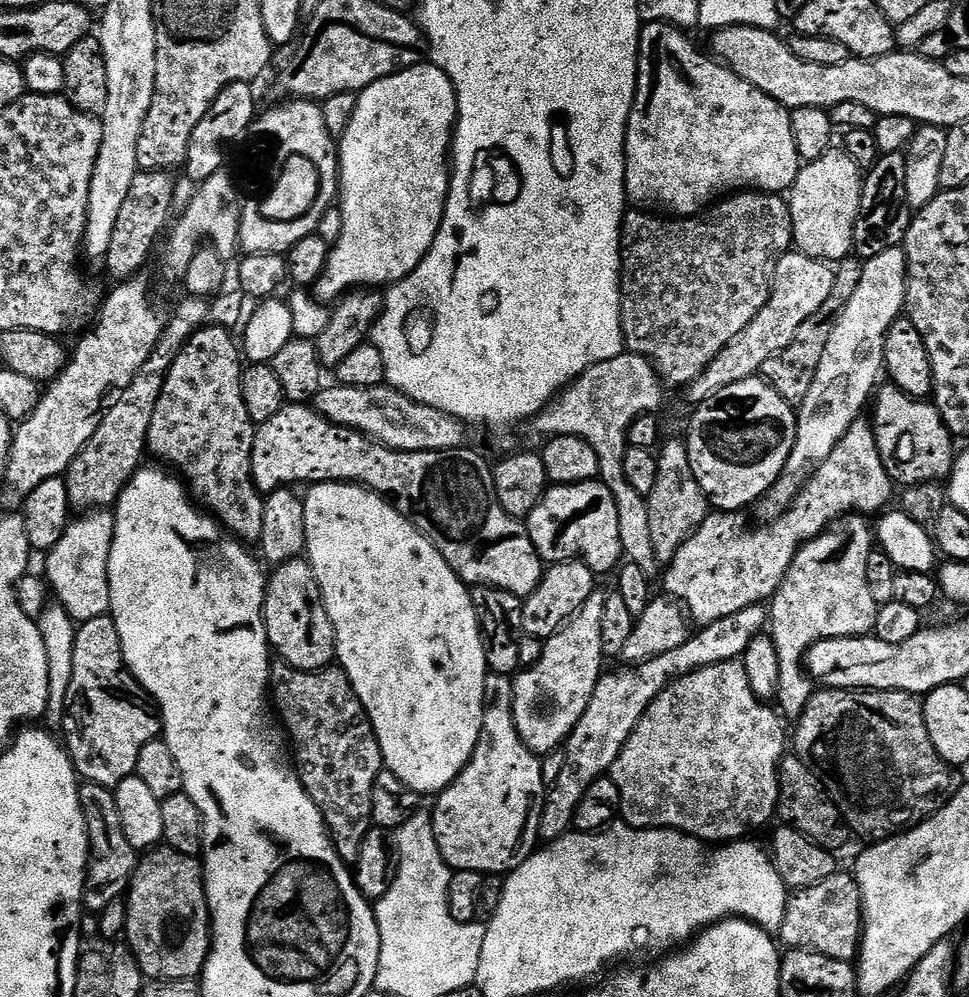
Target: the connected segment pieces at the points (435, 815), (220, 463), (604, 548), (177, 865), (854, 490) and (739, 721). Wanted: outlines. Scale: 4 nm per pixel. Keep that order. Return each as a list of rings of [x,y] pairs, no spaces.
[[[489,674],[484,687],[482,730],[474,754],[455,782],[435,797],[436,805],[430,808],[434,838],[449,868],[458,872],[507,874],[526,863],[538,848],[536,840],[540,836],[540,814],[545,796],[541,757],[525,746],[514,726],[512,680],[507,676]]]
[[[198,328],[178,358],[174,358],[174,366],[170,366],[164,389],[154,406],[154,418],[150,418],[147,451],[165,460],[160,462],[179,473],[191,495],[237,540],[256,542],[262,534],[265,497],[257,490],[252,477],[252,447],[257,425],[253,424],[246,410],[245,369],[240,368],[240,362],[242,348],[237,337],[235,340],[224,328]]]
[[[599,479],[549,487],[526,518],[526,527],[536,553],[545,562],[578,560],[597,574],[608,572],[612,567],[613,571],[621,563],[618,506],[614,494],[610,494]]]
[[[167,846],[149,851],[136,865],[130,891],[126,896],[128,927],[126,943],[138,958],[138,966],[149,981],[196,980],[212,951],[212,926],[208,910],[208,892],[204,889],[204,869],[199,859],[178,854]]]
[[[861,418],[846,430],[838,446],[816,467],[796,499],[771,521],[772,528],[747,532],[740,525],[739,515],[709,514],[667,565],[664,588],[688,607],[700,626],[718,622],[726,614],[738,614],[746,606],[771,601],[786,578],[797,550],[806,541],[819,536],[841,516],[887,509],[894,500],[892,488],[894,482],[888,477],[886,466],[882,466],[872,425]]]
[[[735,660],[699,668],[697,672],[691,672],[688,676],[672,681],[663,692],[657,694],[655,702],[648,707],[646,714],[630,734],[620,756],[611,766],[610,779],[620,791],[619,815],[622,820],[624,816],[623,823],[629,828],[674,828],[678,832],[685,832],[686,835],[695,836],[696,839],[705,842],[731,842],[747,837],[751,828],[762,827],[771,816],[775,817],[778,812],[780,801],[778,769],[786,756],[786,751],[784,752],[786,732],[784,736],[784,728],[780,725],[779,719],[781,720],[781,717],[777,709],[761,702],[754,694],[754,690],[750,690],[750,678],[746,676],[743,663]]]

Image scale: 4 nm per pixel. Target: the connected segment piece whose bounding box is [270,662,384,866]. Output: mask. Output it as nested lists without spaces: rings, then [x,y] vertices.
[[[283,662],[277,665],[270,672],[270,692],[274,697],[275,711],[278,716],[280,711],[279,719],[282,724],[284,719],[283,727],[294,745],[294,767],[302,786],[308,791],[308,797],[316,803],[316,809],[322,814],[336,853],[344,859],[345,864],[354,866],[362,850],[362,838],[373,827],[370,794],[374,790],[374,778],[378,778],[384,768],[384,756],[380,752],[376,732],[343,668],[329,666],[318,672],[302,672]]]

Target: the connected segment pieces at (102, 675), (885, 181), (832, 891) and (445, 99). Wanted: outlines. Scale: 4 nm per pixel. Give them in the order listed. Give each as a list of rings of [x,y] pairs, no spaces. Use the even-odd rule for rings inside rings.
[[[111,615],[91,618],[77,627],[73,674],[65,692],[68,693],[64,696],[64,732],[80,736],[74,752],[77,773],[87,783],[115,789],[125,776],[135,773],[142,746],[161,735],[162,717],[156,701],[129,672],[118,626]],[[88,756],[100,760],[88,760]]]
[[[889,152],[881,155],[876,164],[867,169],[863,177],[863,188],[861,190],[861,208],[857,216],[856,229],[853,232],[855,240],[854,252],[857,257],[869,260],[878,254],[882,254],[891,248],[899,248],[904,243],[904,235],[908,232],[908,226],[912,223],[913,209],[908,206],[906,198],[906,162],[904,152]]]
[[[837,870],[830,878],[818,882],[809,888],[801,888],[789,899],[786,906],[786,918],[782,922],[778,936],[788,943],[789,949],[810,948],[818,952],[824,952],[833,956],[836,960],[849,962],[857,959],[862,939],[862,917],[864,915],[864,903],[860,900],[860,887],[856,884],[855,875]]]
[[[431,62],[412,64],[409,68],[395,72],[392,76],[382,78],[374,82],[369,88],[364,89],[356,98],[354,118],[350,118],[350,126],[344,135],[339,137],[339,197],[340,206],[340,237],[336,244],[331,245],[328,253],[328,265],[326,270],[314,285],[314,296],[323,305],[331,305],[340,299],[345,292],[351,292],[354,288],[365,286],[391,286],[398,280],[405,280],[424,260],[424,256],[430,250],[434,238],[440,229],[440,223],[444,217],[444,204],[448,201],[448,181],[450,179],[450,149],[452,146],[452,134],[456,127],[456,91],[450,82],[450,78],[439,66]]]

